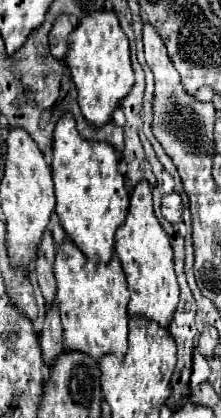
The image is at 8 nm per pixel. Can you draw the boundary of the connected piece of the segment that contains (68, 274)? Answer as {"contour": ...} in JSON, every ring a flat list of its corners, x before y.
{"contour":[[65,240,57,246,55,278,57,302,65,330,65,348,87,352,95,360,99,360,107,352,113,352,119,358,123,358,127,352,129,290,125,282,125,272,117,256,113,256,109,264,99,264,93,270,89,270,85,254,71,240]]}

